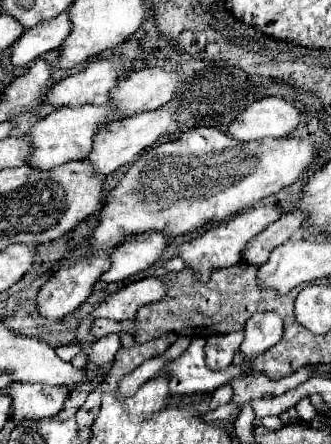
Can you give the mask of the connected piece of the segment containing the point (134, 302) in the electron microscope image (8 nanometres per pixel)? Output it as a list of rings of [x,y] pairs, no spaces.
[[[149,277],[143,281],[135,281],[127,287],[123,287],[121,291],[105,297],[91,315],[95,319],[105,317],[105,319],[113,319],[113,321],[133,319],[139,307],[159,301],[159,299],[163,299],[163,295],[165,295],[163,279]]]

